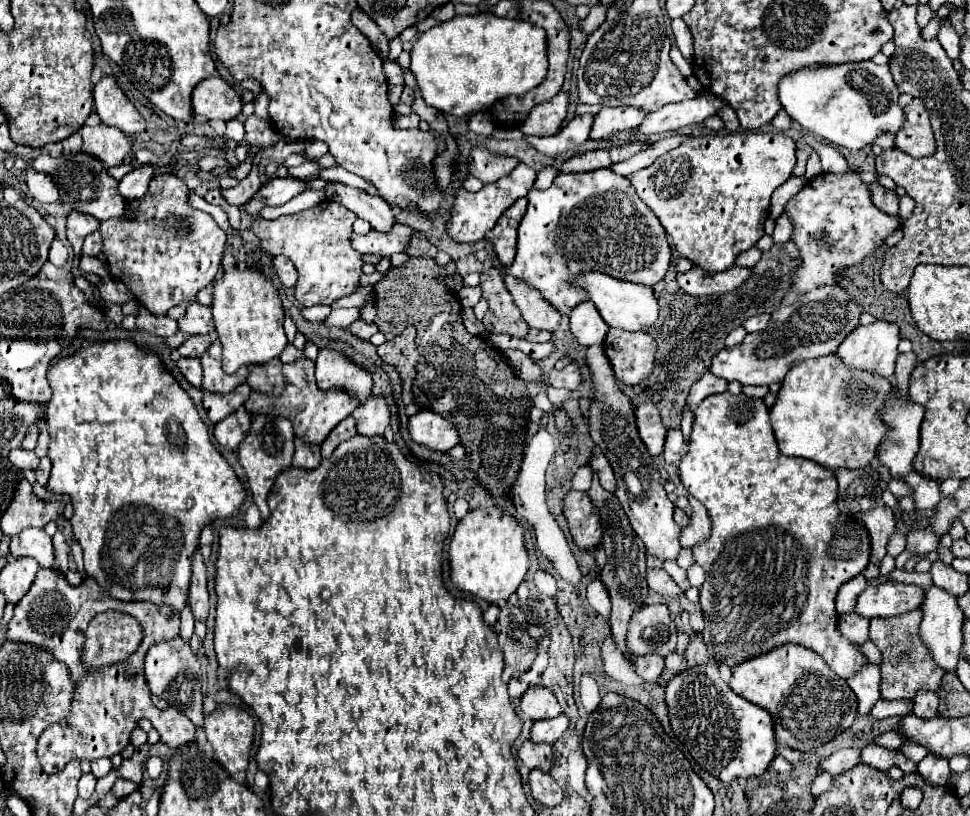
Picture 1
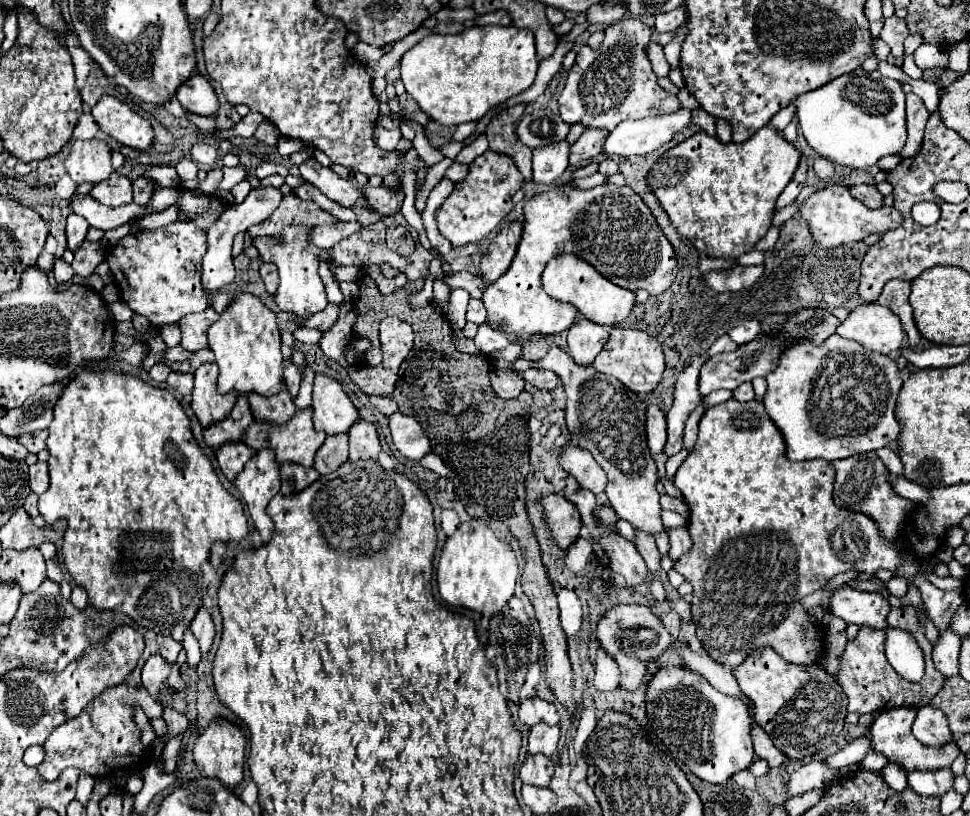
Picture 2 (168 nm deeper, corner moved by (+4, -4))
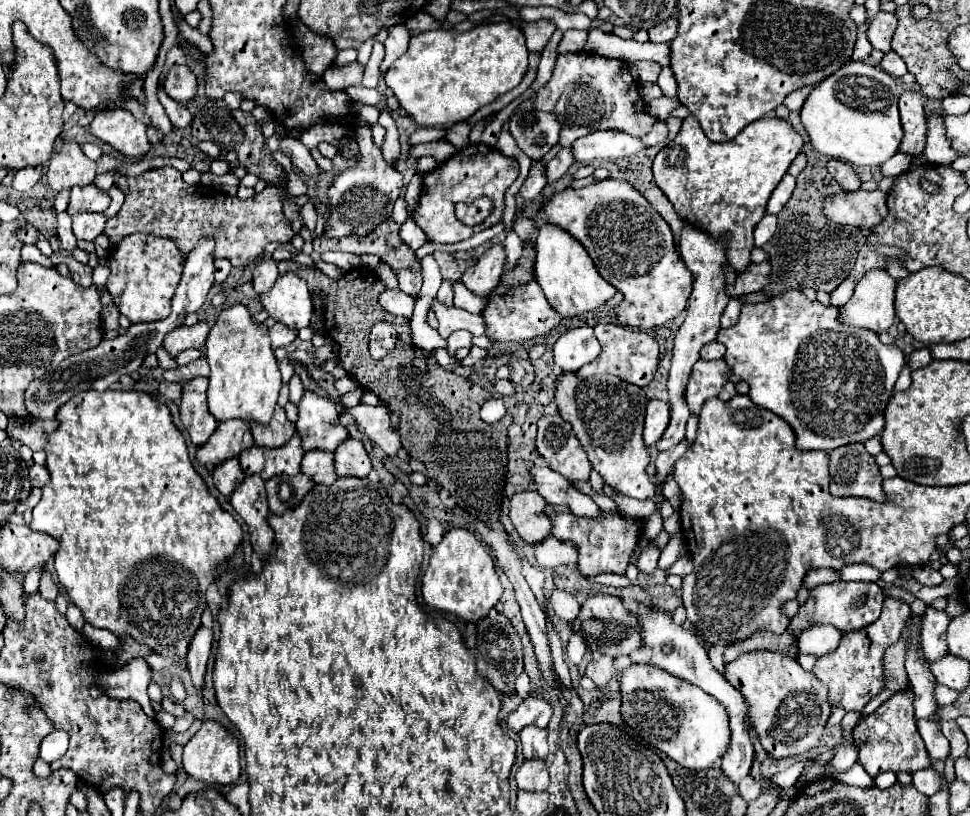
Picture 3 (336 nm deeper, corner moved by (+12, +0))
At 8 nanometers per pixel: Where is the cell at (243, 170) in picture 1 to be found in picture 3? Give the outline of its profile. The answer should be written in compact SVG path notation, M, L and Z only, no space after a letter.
M75 214L73 216L73 234L77 240L89 240L93 242L105 228L107 218L103 214Z

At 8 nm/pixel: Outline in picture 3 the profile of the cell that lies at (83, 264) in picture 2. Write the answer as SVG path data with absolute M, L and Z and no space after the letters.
M67 256L67 258L65 258L65 264L67 264L69 270L71 270L71 278L73 278L79 286L89 288L89 286L93 284L93 280L91 280L91 266L83 266L83 264L77 262L73 256Z

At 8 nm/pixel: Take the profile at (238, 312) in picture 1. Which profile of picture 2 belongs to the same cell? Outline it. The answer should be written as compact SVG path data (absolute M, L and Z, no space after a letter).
M253 294L237 296L209 330L209 348L213 350L219 366L219 390L223 394L229 390L239 390L243 394L259 392L263 396L277 394L283 382L283 356L279 346L281 336L275 314Z

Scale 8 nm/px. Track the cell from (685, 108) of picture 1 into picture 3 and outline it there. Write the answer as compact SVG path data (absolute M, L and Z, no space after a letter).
M613 130L591 132L583 138L577 138L571 144L573 158L579 164L589 164L593 160L625 158L625 156L633 156L641 150L645 150L645 146L641 144L639 138L633 138L625 132L613 132Z

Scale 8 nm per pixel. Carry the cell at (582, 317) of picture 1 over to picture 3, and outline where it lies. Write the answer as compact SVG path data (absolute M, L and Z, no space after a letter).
M571 328L553 346L555 364L563 372L577 372L581 366L593 362L601 354L601 344L593 334L593 328Z

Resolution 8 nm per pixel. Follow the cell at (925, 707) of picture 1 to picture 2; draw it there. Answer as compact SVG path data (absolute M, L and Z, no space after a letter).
M933 706L919 708L913 722L913 734L915 738L919 738L919 742L927 746L941 746L953 738L945 714Z

